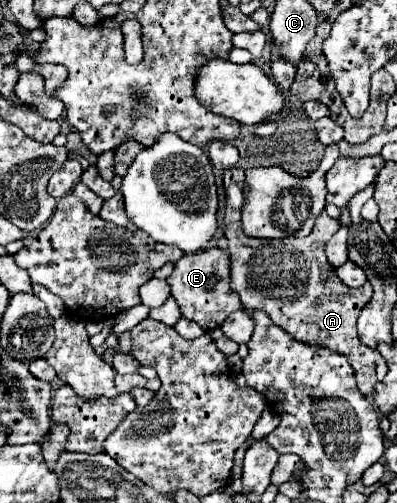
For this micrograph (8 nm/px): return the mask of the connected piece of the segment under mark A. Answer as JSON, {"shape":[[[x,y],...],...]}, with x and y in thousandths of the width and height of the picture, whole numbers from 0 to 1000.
{"shape":[[[577,334],[567,338],[567,433],[562,433],[562,465],[577,485],[577,509],[582,509],[582,573],[607,588],[612,612],[622,616],[662,616],[678,624],[678,632],[713,656],[723,656],[743,676],[758,676],[778,688],[809,688],[829,692],[834,700],[869,704],[884,720],[899,751],[899,767],[919,791],[945,787],[945,716],[955,712],[955,700],[940,692],[924,692],[904,668],[899,668],[899,628],[904,612],[924,604],[935,592],[935,565],[914,565],[904,573],[869,569],[849,545],[839,541],[839,529],[824,521],[819,509],[819,485],[824,477],[859,453],[854,437],[839,437],[819,417],[804,425],[804,437],[793,441],[793,453],[783,469],[773,473],[723,473],[723,477],[668,477],[668,473],[632,473],[607,453],[607,414],[612,414],[612,366],[617,346],[612,334]]]}

